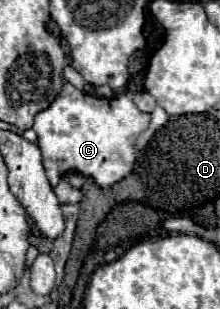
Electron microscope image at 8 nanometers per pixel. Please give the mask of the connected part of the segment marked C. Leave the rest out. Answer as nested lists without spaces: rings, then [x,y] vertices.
[[[65,82],[57,102],[53,102],[49,110],[37,114],[33,124],[33,130],[39,136],[37,144],[41,148],[51,186],[55,186],[67,172],[91,176],[101,188],[111,188],[113,184],[121,182],[135,168],[139,156],[135,140],[147,128],[147,122],[149,114],[139,112],[127,94],[97,98]]]

